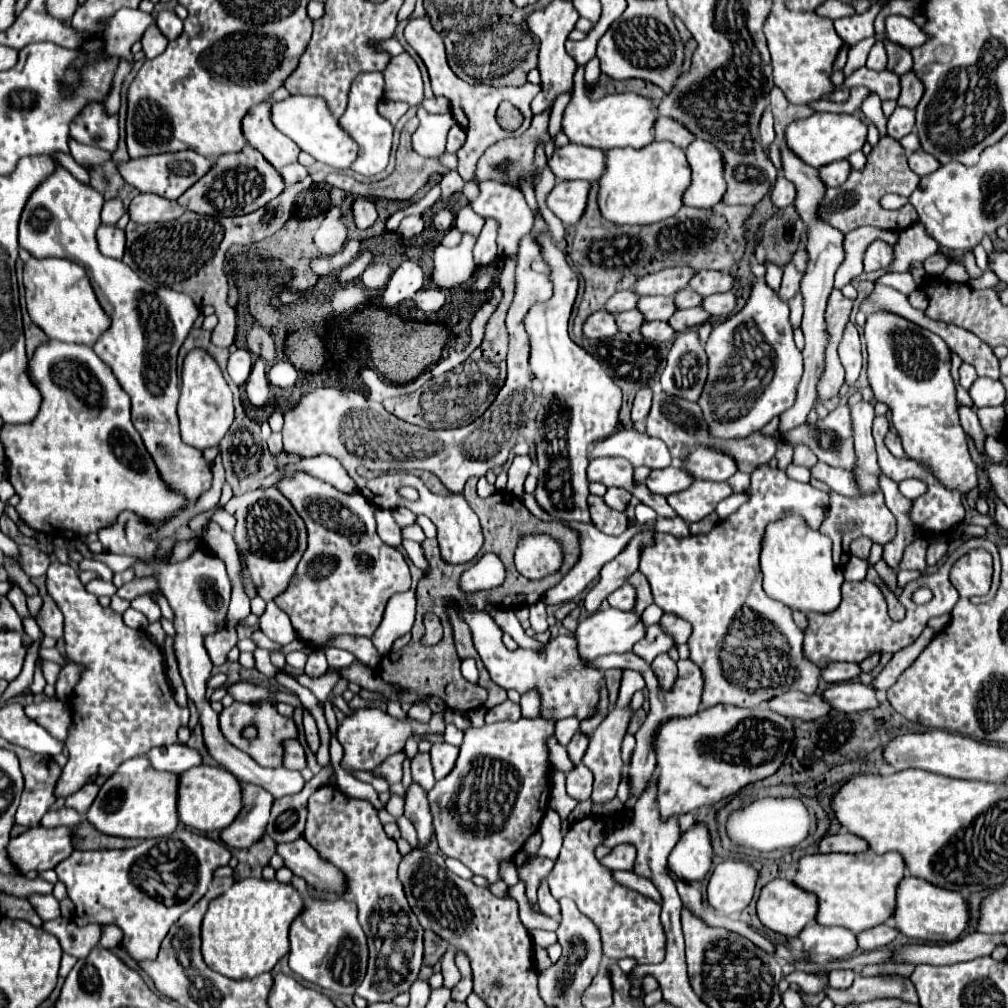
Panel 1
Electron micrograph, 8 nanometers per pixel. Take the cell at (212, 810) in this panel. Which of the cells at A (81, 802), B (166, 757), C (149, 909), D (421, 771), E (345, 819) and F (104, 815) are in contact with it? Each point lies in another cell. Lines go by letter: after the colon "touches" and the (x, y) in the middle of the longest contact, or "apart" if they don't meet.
A: apart
B: touches (189, 768)
C: touches (194, 830)
D: apart
E: apart
F: touches (176, 801)

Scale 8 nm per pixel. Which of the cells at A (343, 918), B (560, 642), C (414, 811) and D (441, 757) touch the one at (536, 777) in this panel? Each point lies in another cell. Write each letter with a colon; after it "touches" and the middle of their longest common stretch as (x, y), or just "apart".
A: apart
B: touches (546, 718)
C: touches (431, 812)
D: touches (454, 766)

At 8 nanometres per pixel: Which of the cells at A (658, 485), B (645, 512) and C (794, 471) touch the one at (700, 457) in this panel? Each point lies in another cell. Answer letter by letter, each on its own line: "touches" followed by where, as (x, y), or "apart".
A: touches (688, 473)
B: apart
C: apart

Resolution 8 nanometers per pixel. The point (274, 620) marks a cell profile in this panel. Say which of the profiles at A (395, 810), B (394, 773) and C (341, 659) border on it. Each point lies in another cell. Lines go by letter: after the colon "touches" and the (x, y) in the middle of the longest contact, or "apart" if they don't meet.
A: apart
B: apart
C: apart

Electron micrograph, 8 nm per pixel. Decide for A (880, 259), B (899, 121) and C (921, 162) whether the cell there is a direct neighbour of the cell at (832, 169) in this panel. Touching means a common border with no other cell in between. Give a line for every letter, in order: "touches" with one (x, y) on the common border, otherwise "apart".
A: apart
B: apart
C: apart

